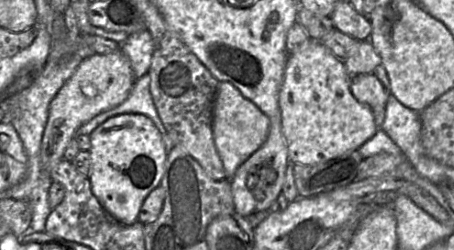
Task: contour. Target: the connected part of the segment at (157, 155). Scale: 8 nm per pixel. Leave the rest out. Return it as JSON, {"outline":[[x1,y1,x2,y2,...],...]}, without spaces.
{"outline":[[119,114,106,120,90,134,90,176,91,191,105,210,123,224,138,221,140,208,160,182,165,172,166,150,160,132,153,121,144,114]]}

